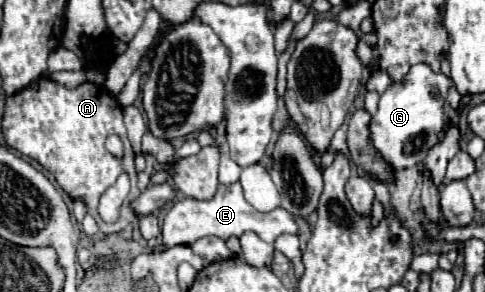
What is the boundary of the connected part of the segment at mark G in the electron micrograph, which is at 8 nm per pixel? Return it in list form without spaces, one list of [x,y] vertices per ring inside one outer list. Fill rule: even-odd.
[[[415,64],[409,70],[409,82],[395,82],[381,94],[379,110],[369,124],[369,140],[393,170],[405,170],[423,162],[427,152],[439,142],[445,128],[443,104],[451,84],[443,74],[431,72],[427,64]],[[433,86],[437,88],[437,96],[431,96]]]

